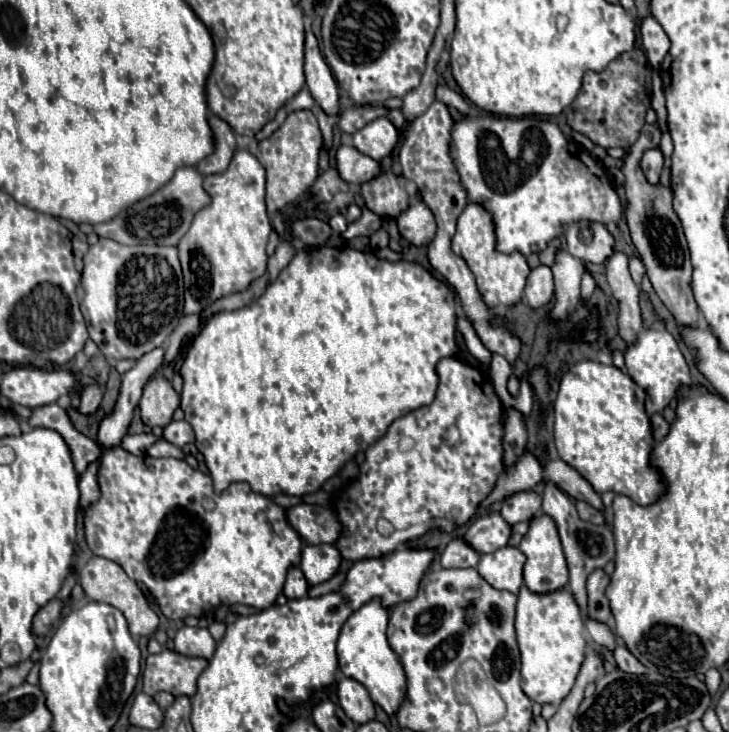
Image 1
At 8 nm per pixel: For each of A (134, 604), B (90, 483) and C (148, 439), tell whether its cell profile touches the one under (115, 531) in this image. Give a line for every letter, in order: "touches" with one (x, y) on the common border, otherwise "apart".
A: touches (116, 564)
B: touches (97, 485)
C: touches (131, 452)

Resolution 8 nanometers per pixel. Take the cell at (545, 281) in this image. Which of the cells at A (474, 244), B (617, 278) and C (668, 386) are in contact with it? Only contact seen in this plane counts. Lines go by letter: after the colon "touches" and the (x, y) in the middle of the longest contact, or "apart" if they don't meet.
A: touches (525, 283)
B: apart
C: apart

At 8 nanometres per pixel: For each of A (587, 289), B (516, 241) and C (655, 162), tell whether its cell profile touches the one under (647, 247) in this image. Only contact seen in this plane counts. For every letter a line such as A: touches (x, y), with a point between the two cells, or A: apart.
A: apart
B: touches (622, 204)
C: touches (644, 175)

